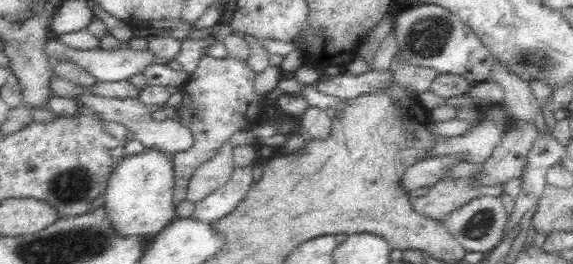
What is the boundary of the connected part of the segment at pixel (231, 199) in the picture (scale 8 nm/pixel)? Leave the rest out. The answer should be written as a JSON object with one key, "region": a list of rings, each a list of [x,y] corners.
{"region":[[[253,165],[236,166],[227,184],[220,186],[203,200],[194,202],[195,210],[192,217],[201,222],[214,223],[233,212],[255,184],[252,172]]]}

